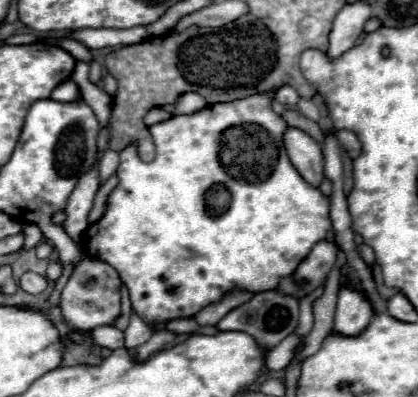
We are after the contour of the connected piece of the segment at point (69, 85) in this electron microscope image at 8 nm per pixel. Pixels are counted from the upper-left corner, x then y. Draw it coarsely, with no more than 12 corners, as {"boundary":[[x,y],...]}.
{"boundary":[[65,80],[51,92],[57,102],[79,98],[79,86]]}

